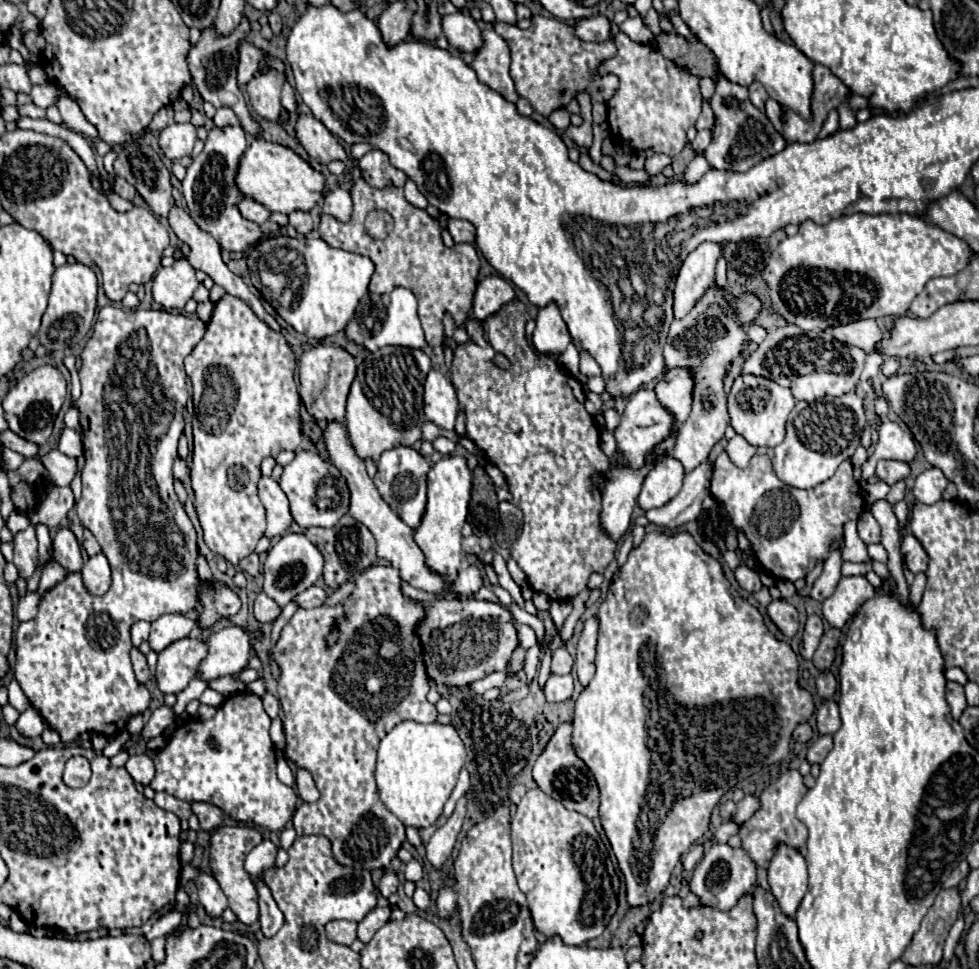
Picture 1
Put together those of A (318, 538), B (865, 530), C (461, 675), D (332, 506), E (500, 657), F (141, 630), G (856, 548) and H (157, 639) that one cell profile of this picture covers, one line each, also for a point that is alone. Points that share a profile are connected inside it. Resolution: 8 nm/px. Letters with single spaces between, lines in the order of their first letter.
A
B
C E
D
F
G
H

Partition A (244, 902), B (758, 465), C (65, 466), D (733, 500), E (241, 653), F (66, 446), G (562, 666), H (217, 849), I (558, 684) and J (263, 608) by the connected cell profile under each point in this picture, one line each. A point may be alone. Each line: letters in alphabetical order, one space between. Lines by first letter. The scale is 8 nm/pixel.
A H
B D
C
E
F
G
I
J

